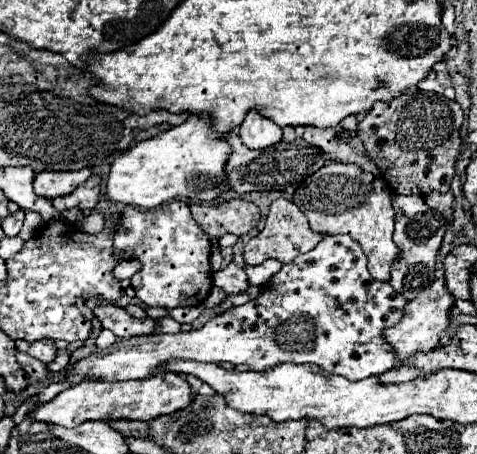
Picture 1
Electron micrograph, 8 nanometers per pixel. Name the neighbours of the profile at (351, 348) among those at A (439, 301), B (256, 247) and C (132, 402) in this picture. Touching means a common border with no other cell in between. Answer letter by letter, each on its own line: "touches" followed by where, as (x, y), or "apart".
A: touches (388, 327)
B: touches (304, 251)
C: touches (118, 380)

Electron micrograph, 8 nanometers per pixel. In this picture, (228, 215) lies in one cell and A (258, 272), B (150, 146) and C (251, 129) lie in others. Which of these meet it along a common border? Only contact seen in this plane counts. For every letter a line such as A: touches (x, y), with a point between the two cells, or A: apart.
A: apart
B: touches (203, 202)
C: apart

